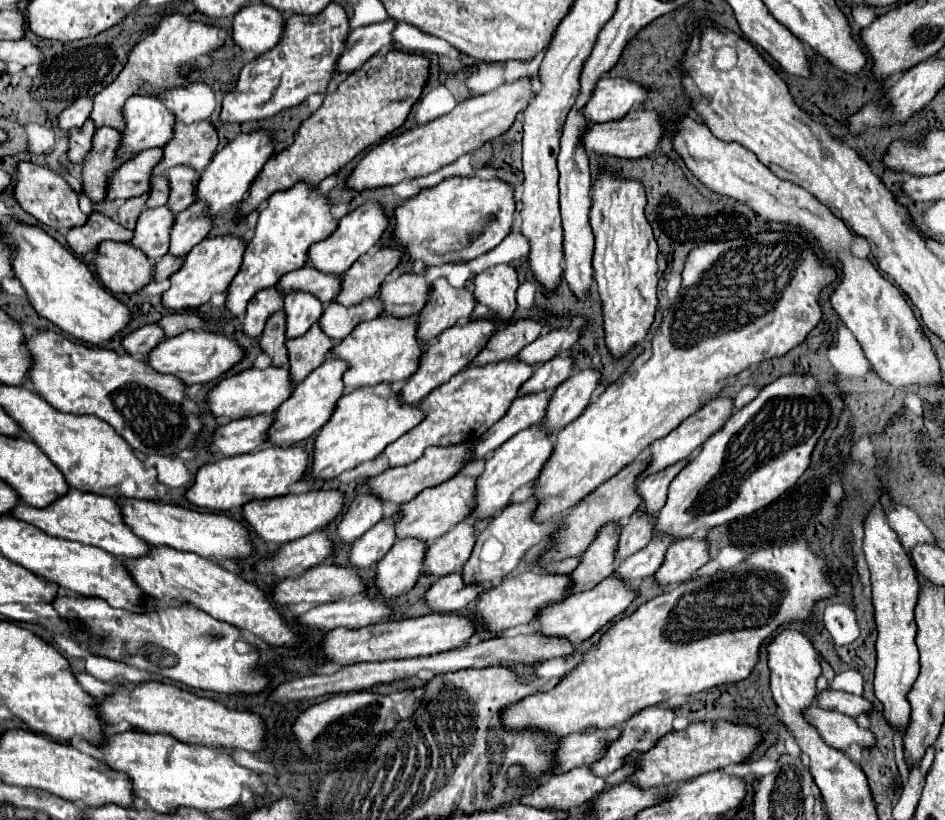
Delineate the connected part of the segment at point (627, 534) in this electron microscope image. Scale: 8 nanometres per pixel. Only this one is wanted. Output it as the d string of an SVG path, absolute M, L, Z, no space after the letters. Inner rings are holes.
M634 512L628 522L622 528L620 544L618 544L618 560L628 558L630 554L642 550L654 536L654 518L650 518L646 512Z

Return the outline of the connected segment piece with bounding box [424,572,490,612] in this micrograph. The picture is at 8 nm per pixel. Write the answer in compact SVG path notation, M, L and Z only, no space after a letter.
M454 572L436 580L424 598L428 606L436 612L460 612L470 602L474 602L486 588L490 588L490 584L488 586L466 584L462 572Z

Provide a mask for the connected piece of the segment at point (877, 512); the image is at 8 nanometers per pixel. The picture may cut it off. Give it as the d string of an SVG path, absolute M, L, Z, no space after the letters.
M874 508L870 512L864 524L864 546L862 548L864 548L866 562L872 574L872 602L876 608L876 628L878 628L878 640L876 640L878 662L876 662L874 692L876 692L876 698L884 704L884 714L888 722L900 732L904 732L906 724L910 722L910 704L906 700L906 694L910 692L918 676L918 670L920 670L918 648L914 642L916 638L914 608L918 602L920 584L882 508Z

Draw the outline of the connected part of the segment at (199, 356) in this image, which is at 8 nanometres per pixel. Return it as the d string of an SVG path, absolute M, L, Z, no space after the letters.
M188 330L176 338L166 338L162 344L158 344L158 348L148 354L148 366L152 366L160 374L174 374L186 384L206 384L226 374L244 356L244 348L240 348L234 338L210 330Z

